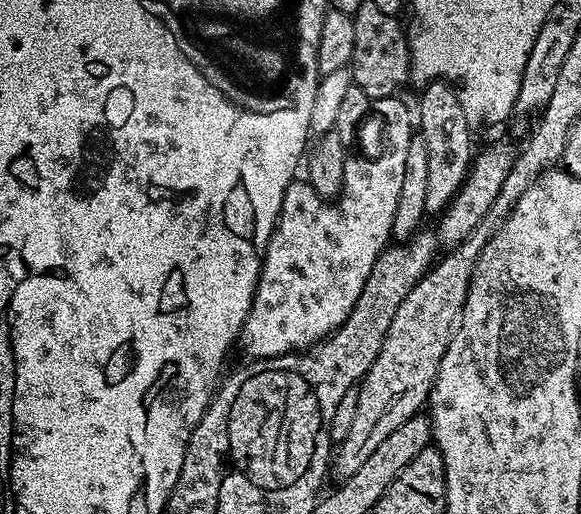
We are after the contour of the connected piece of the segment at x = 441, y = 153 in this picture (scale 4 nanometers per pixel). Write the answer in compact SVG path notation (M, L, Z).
M443 79L429 81L419 92L418 133L426 139L428 156L426 214L434 215L447 208L468 175L468 166L471 165L474 156L473 130L466 119L466 111L462 111L460 106L460 94L449 82Z

